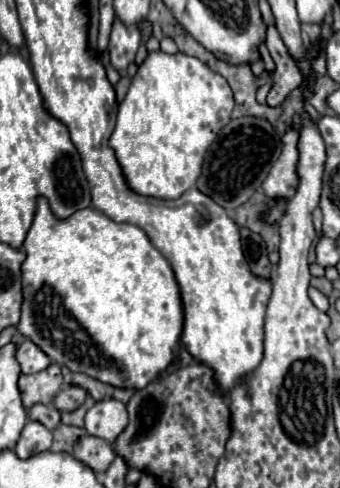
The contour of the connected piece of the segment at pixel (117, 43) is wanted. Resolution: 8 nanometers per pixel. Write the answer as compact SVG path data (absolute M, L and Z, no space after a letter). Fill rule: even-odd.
M114 19L112 33L110 33L110 45L108 45L112 67L118 71L126 69L134 61L136 51L138 51L138 33L128 31L124 23Z

